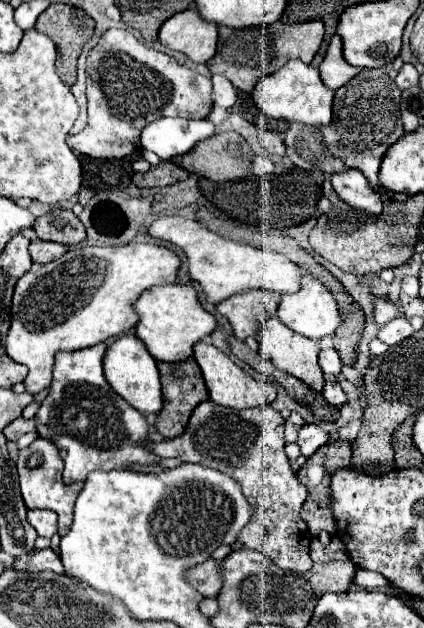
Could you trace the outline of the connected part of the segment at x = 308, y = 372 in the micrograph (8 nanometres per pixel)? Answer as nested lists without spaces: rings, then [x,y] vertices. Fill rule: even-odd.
[[[268,318],[262,324],[262,328],[258,330],[257,341],[259,344],[258,352],[264,352],[276,368],[300,378],[302,382],[306,382],[316,392],[322,390],[324,378],[322,378],[322,370],[318,366],[318,350],[320,350],[318,340],[310,340],[310,338],[304,338],[304,336],[296,334],[294,330],[284,326],[278,318]]]

